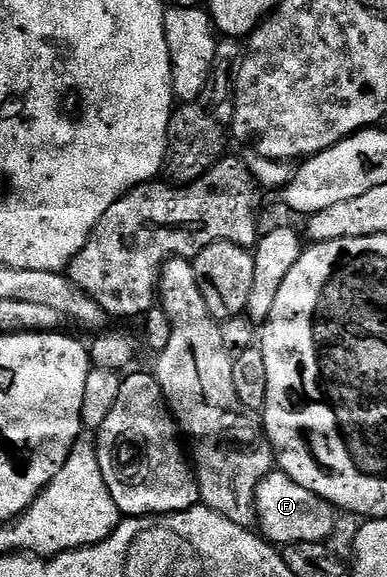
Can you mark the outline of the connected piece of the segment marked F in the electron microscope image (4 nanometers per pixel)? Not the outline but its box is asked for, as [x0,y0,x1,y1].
[255,471,336,547]

